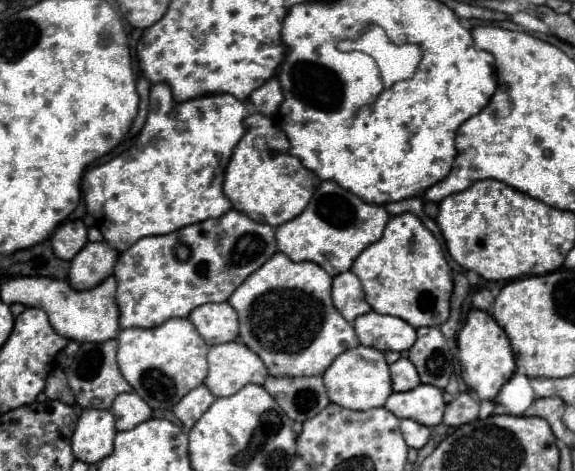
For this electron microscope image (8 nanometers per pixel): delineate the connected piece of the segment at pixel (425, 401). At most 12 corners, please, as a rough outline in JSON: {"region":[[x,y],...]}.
{"region":[[438,387],[392,393],[384,407],[426,427],[442,421]]}

